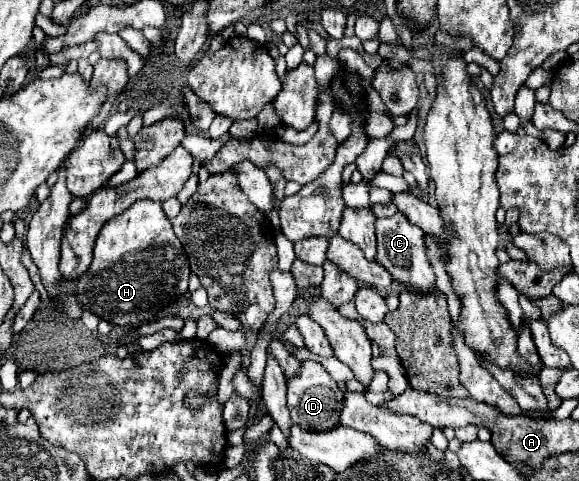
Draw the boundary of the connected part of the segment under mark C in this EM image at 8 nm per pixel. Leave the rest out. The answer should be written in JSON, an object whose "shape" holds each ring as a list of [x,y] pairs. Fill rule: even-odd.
{"shape":[[[398,211],[392,217],[376,219],[376,237],[378,237],[378,255],[376,255],[376,261],[382,267],[388,269],[392,279],[396,279],[402,285],[408,285],[412,289],[418,289],[418,291],[438,293],[436,285],[434,285],[432,267],[430,267],[430,263],[426,259],[424,231],[420,231],[420,227],[408,223],[408,219],[404,219],[404,215],[400,215],[400,211]]]}

